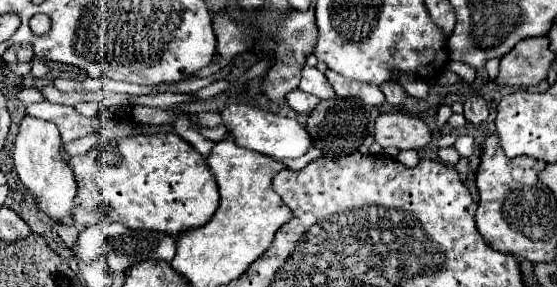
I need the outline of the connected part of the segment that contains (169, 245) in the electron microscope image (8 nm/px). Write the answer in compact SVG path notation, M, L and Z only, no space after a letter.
M98 223L80 231L76 253L82 263L90 263L98 255L104 255L112 271L124 271L146 259L172 261L176 253L176 237L168 233L160 233L160 231L134 231L120 223Z

